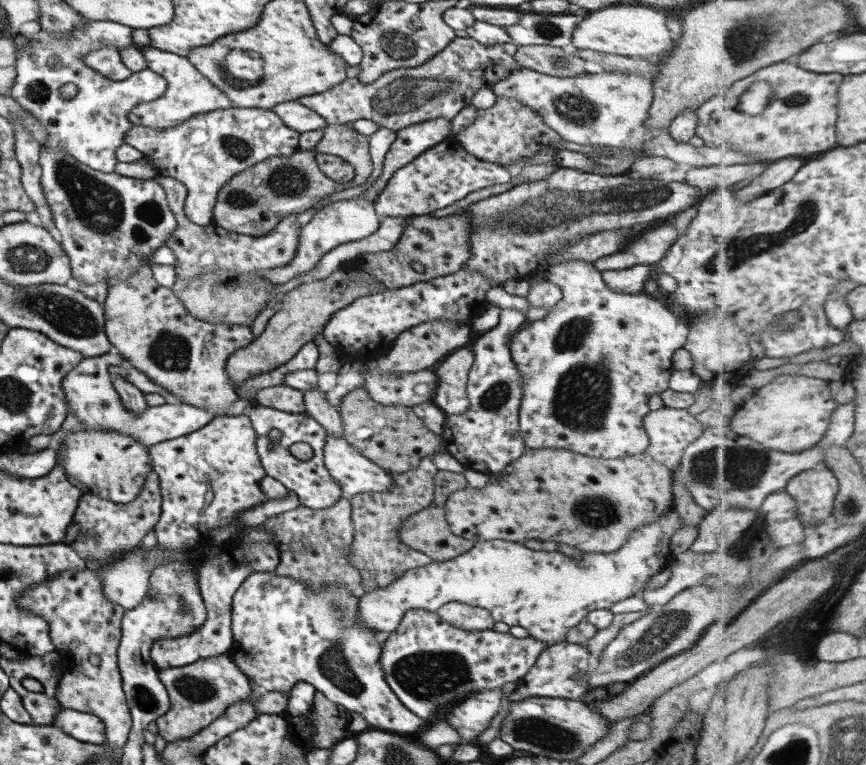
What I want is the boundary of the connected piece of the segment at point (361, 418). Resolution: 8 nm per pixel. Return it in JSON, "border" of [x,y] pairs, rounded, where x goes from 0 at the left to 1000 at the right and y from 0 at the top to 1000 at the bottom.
{"border":[[[412,507],[395,522],[393,536],[396,573],[441,614],[457,621],[476,616],[483,612],[491,596],[509,591],[507,586],[512,583],[512,573],[494,562],[475,532],[464,528],[443,531],[432,525],[423,508]]]}

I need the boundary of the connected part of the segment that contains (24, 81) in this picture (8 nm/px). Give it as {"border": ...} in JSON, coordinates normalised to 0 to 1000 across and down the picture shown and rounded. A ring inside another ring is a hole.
{"border":[[[104,26],[104,31],[99,31],[97,39],[85,39],[80,46],[46,41],[37,42],[37,44],[30,43],[29,50],[33,52],[33,56],[18,73],[18,105],[9,124],[42,154],[48,163],[48,169],[55,174],[50,191],[73,196],[90,212],[109,222],[132,225],[134,213],[137,210],[134,204],[135,196],[144,187],[143,179],[154,165],[147,152],[163,133],[176,133],[185,128],[192,120],[194,106],[186,97],[179,95],[172,89],[152,95],[143,105],[133,106],[97,84],[95,77],[102,69],[118,61],[134,61],[136,67],[141,67],[154,60],[152,39],[143,31],[126,30],[122,26]],[[79,107],[87,110],[89,118],[87,125],[76,129],[69,124],[69,115]]]}

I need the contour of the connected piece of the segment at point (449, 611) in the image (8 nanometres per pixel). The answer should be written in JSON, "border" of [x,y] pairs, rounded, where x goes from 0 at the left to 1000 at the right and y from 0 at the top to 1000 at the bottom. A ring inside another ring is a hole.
{"border":[[[533,787],[515,788],[502,800],[510,812],[539,825],[570,821],[572,810],[568,808],[566,799]]]}

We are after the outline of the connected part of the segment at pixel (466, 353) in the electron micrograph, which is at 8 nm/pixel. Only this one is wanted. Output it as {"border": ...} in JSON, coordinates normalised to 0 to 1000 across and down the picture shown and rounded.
{"border":[[[533,454],[516,463],[499,480],[507,499],[499,527],[515,542],[533,541],[540,536],[538,508],[546,473],[547,461]]]}

